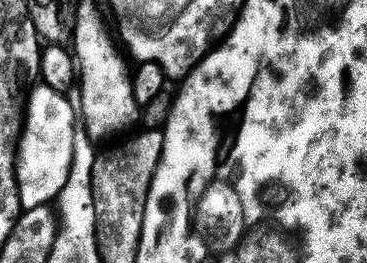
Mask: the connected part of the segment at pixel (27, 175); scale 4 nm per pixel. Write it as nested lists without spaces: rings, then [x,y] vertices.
[[[38,85],[33,92],[28,92],[27,103],[29,99],[29,112],[23,115],[23,130],[27,132],[27,141],[19,141],[19,146],[23,150],[23,159],[17,159],[17,185],[19,187],[19,197],[21,205],[25,211],[48,207],[54,201],[60,199],[63,189],[69,180],[71,165],[73,164],[73,149],[75,147],[75,137],[79,130],[79,115],[69,104],[70,96],[68,94],[56,91],[44,85]]]

